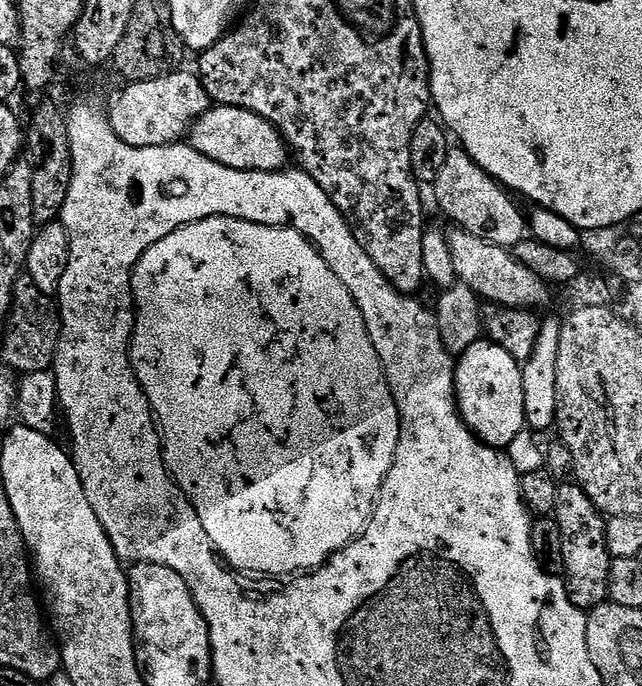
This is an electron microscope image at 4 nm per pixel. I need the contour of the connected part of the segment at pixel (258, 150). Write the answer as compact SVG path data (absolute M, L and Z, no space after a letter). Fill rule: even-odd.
M209 107L208 112L192 124L190 147L222 166L230 166L230 170L276 172L290 160L290 149L277 128L266 122L266 118L241 108Z

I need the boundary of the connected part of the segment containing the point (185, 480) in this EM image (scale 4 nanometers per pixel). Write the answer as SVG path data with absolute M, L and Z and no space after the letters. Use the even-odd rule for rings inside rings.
M226 217L206 218L182 226L178 230L174 230L174 234L166 234L166 238L162 238L162 242L150 246L150 250L146 250L142 254L142 258L136 263L136 269L132 272L131 281L136 325L132 328L132 347L128 350L128 359L132 361L136 380L142 386L148 404L152 407L155 419L158 421L158 431L164 445L164 465L168 468L168 474L172 476L176 487L183 492L184 497L194 506L194 510L204 527L204 532L210 538L212 547L222 557L223 563L237 573L253 572L256 576L288 576L287 578L292 578L297 574L321 568L327 562L328 557L333 556L335 552L342 550L349 542L357 540L364 533L364 528L372 518L372 511L376 508L376 500L380 496L382 482L386 478L386 474L390 474L390 466L394 462L394 454L400 437L400 415L396 410L396 403L392 397L384 367L374 350L374 342L370 342L370 334L366 330L362 310L358 310L350 291L346 290L344 284L323 261L322 254L319 253L318 249L298 230L280 226L255 225L254 222Z

